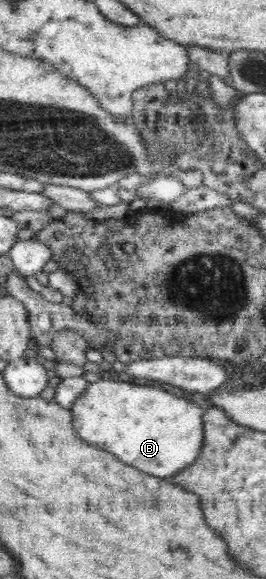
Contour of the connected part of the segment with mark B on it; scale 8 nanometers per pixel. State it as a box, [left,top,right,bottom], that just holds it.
[70,377,203,479]

